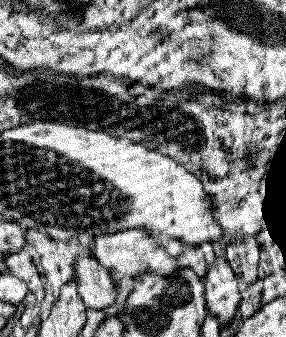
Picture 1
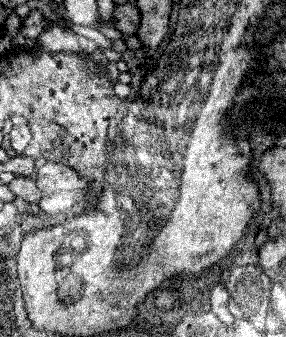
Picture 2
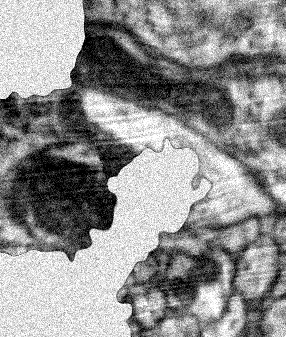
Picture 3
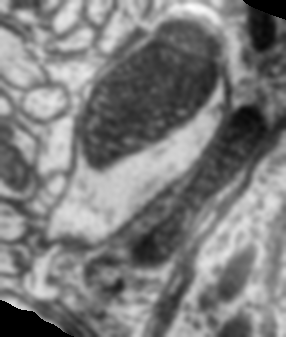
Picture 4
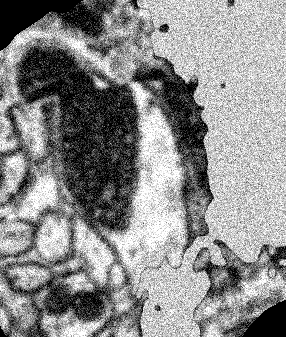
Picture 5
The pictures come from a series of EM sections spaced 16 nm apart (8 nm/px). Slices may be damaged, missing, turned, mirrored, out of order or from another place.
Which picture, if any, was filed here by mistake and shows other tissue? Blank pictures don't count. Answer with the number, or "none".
2

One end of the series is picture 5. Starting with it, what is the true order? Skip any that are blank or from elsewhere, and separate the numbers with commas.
5, 4, 1, 3

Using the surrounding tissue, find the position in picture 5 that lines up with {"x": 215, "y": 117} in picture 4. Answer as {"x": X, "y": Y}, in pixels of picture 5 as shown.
{"x": 156, "y": 115}

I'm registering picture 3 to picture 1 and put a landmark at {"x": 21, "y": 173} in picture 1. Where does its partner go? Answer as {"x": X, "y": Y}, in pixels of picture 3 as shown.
{"x": 73, "y": 197}

